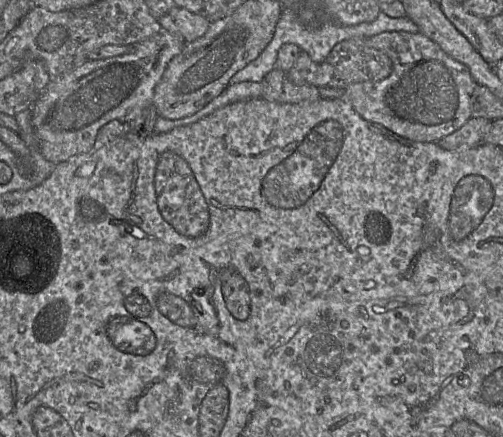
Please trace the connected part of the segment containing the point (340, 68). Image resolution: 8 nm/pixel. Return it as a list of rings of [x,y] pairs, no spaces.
[[[353,38],[336,44],[321,63],[312,61],[306,52],[300,51],[294,67],[287,72],[287,76],[292,83],[297,85],[332,87],[343,90],[353,83],[383,80],[391,73],[392,62],[384,52],[368,46],[367,39]]]

